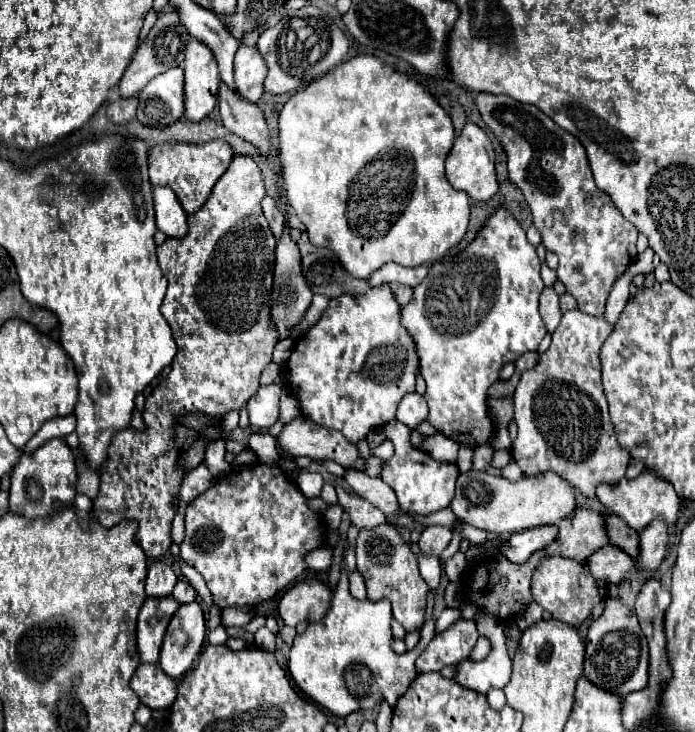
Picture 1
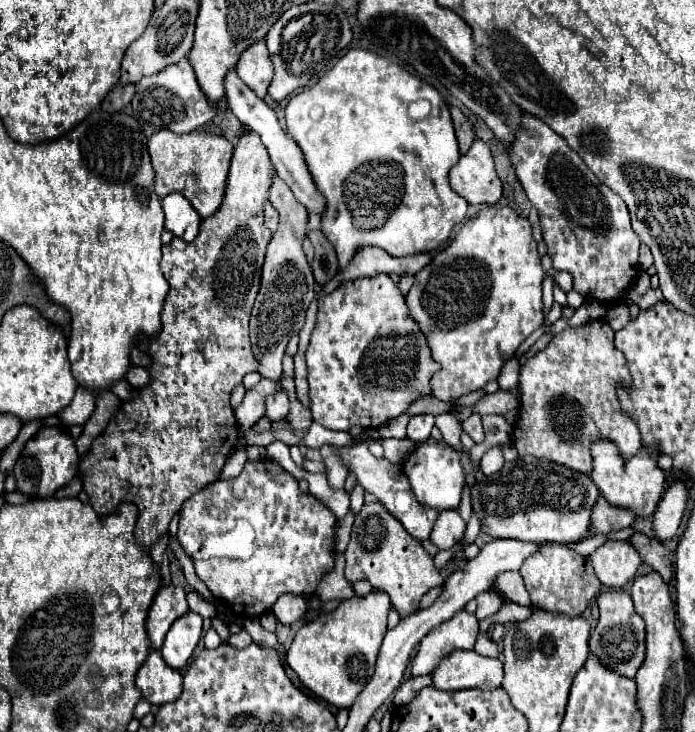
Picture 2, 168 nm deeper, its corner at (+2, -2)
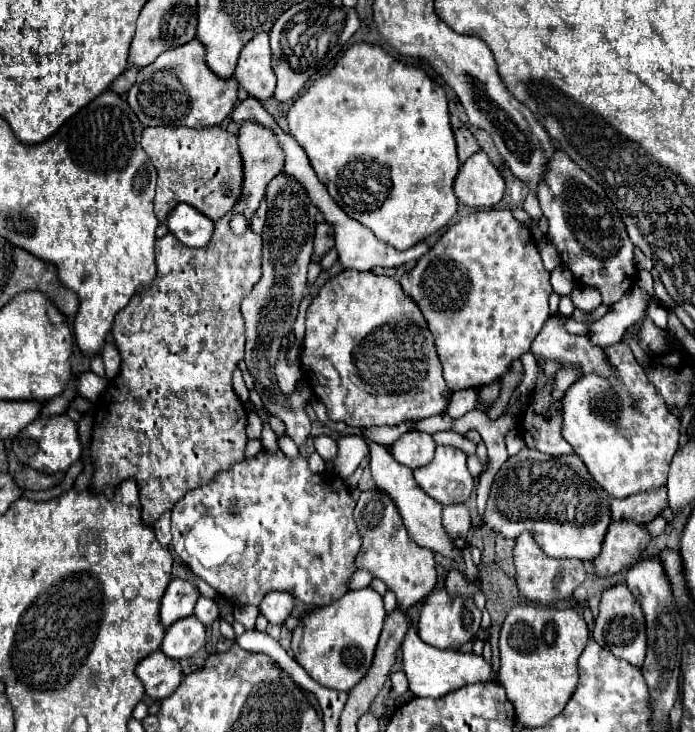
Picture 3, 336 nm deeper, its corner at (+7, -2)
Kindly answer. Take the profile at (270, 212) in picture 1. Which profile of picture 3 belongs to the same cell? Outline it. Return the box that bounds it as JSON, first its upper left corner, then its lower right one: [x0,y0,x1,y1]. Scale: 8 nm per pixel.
[251,202,267,232]

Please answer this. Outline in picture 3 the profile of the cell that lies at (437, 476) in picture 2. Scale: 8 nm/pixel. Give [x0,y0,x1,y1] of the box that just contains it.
[413,446,473,504]

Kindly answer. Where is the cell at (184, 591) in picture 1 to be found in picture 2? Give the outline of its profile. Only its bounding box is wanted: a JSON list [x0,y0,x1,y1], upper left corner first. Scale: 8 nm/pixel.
[188,590,216,618]

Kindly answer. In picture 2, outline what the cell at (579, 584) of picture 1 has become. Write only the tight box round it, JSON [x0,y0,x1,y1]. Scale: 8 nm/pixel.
[520,544,602,616]

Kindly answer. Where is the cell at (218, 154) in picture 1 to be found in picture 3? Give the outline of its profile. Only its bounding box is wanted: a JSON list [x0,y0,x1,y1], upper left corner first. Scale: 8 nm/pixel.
[141,128,241,224]

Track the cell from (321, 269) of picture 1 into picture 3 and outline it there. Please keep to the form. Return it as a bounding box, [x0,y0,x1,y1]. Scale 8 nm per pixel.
[313,222,335,260]

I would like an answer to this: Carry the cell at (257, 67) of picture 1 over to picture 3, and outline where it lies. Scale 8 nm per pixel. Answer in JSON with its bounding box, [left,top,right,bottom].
[235,34,275,102]

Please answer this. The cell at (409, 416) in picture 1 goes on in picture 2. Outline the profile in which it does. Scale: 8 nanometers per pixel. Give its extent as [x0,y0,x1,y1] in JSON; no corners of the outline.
[408,414,434,444]

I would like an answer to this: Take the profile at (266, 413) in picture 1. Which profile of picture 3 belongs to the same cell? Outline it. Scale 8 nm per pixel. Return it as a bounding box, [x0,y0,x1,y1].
[275,350,301,398]

